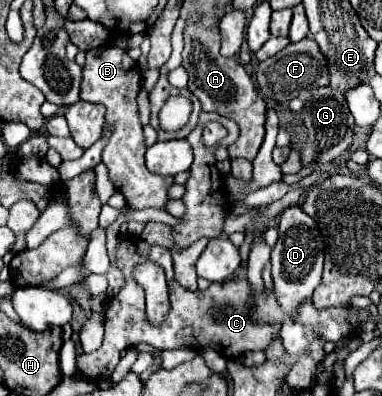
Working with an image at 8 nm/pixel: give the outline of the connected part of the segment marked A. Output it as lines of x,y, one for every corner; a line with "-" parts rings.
193,20
187,24
185,48
183,48
183,68
189,74
187,88
199,98
201,108
205,112
217,112
239,124
241,136
229,148
231,158
243,156
247,160
253,160
265,138
265,114
267,114
265,100
257,92
257,86
245,72
243,64
237,58
223,58
219,54
219,46
221,46
221,38
217,26
211,30
203,30

